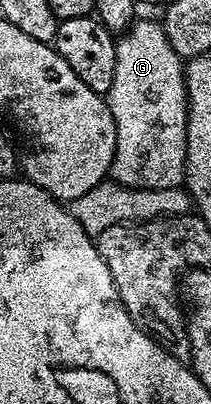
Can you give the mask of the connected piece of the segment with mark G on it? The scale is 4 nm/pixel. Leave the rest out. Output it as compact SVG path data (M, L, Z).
M135 19L117 39L116 74L112 86L105 93L106 104L116 122L116 154L110 167L110 176L129 188L164 190L183 187L186 179L186 135L188 134L188 98L186 97L186 70L183 57L172 50L161 23L155 20Z

